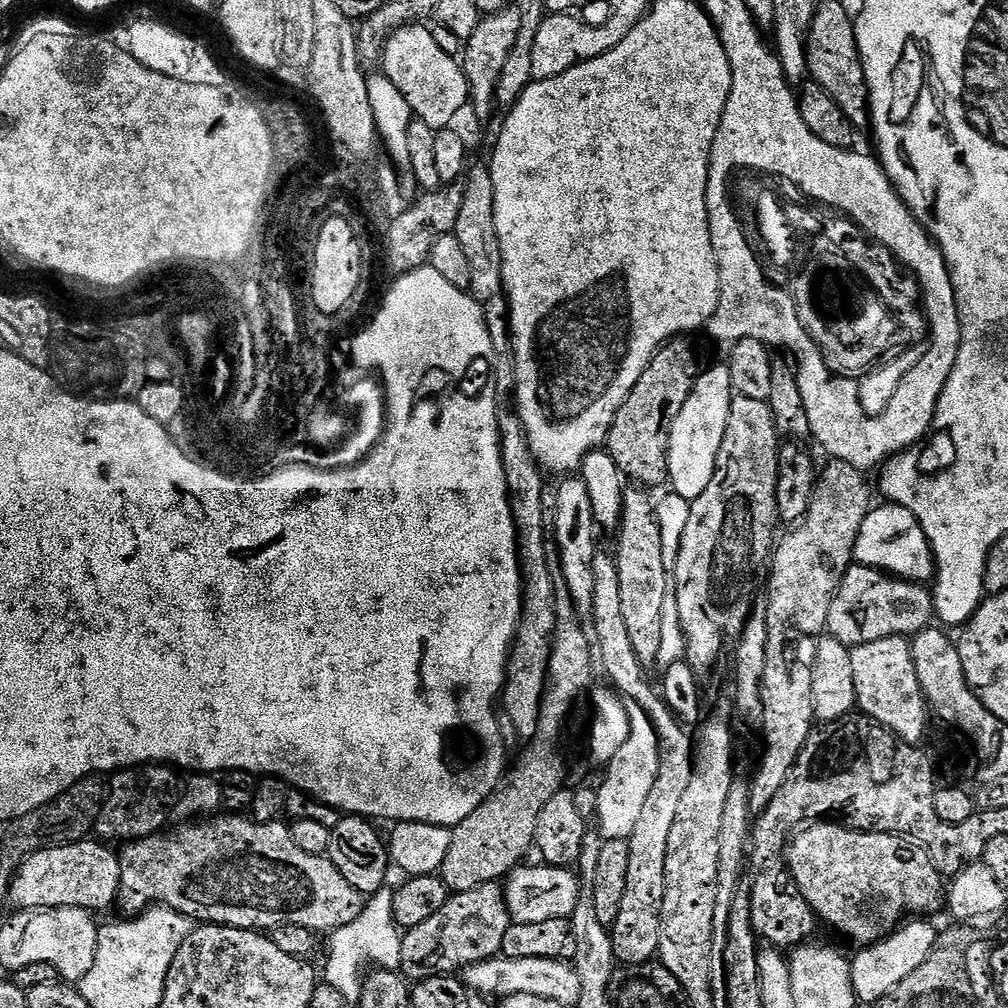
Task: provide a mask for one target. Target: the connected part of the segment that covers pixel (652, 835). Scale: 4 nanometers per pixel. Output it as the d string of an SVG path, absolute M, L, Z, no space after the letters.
M604 550L597 551L594 560L594 602L591 619L594 618L594 638L598 647L598 658L612 679L611 685L623 696L634 702L636 708L644 710L657 732L659 740L658 774L643 805L641 815L628 837L630 863L627 866L626 891L622 896L621 909L610 925L610 938L615 961L621 965L649 963L660 948L662 902L665 900L665 870L667 843L671 827L678 814L683 792L690 783L695 756L694 740L685 731L663 697L652 690L644 674L644 667L634 652L622 613L620 580L615 557Z

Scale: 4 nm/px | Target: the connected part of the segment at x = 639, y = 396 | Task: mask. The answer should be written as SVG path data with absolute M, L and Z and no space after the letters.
M687 339L669 340L664 347L656 351L650 366L642 370L642 378L638 378L634 390L630 390L626 402L622 402L606 441L606 451L612 456L621 473L628 480L632 479L629 481L648 490L653 490L652 488L659 484L669 483L670 430L674 426L674 418L682 414L682 406L686 406L686 398L690 398L696 385L696 356L684 340Z

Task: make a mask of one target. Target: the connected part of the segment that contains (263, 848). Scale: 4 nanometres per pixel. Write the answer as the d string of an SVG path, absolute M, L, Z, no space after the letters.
M248 814L220 815L180 822L177 828L169 827L153 836L131 839L123 845L124 849L119 849L120 892L116 904L125 917L135 918L160 905L173 908L193 921L224 924L228 928L271 930L279 924L295 922L317 934L331 934L362 914L365 893L350 886L327 855L306 854L306 850L295 844L287 823L263 824Z

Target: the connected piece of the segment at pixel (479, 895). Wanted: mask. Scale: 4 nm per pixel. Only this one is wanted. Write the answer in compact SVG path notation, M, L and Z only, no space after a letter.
M499 883L449 895L446 906L442 906L438 914L426 918L422 926L414 926L403 933L400 964L403 975L409 981L419 982L427 976L454 974L471 964L491 960L501 955L502 938L506 938L509 923L504 889Z

